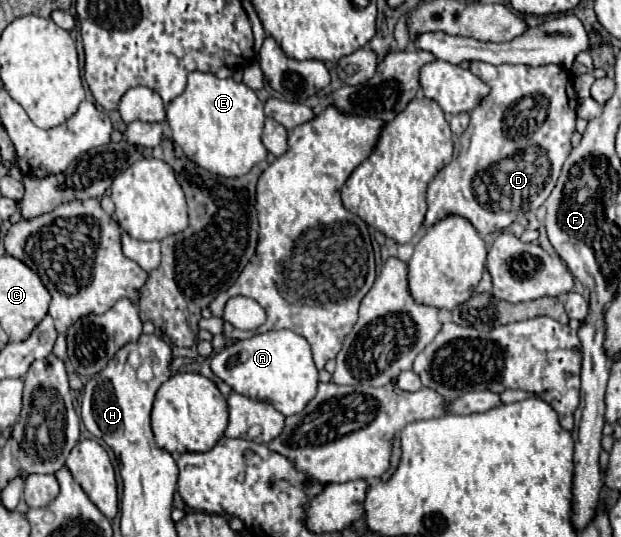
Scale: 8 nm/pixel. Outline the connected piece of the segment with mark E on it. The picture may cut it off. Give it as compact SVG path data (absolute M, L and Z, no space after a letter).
M191 72L187 76L187 88L181 96L171 100L167 106L167 124L171 128L171 136L175 144L179 144L189 160L199 164L201 168L225 176L225 178L237 178L247 174L255 164L267 158L267 148L261 142L261 132L263 132L263 102L257 98L255 90L245 86L243 82L235 82L233 78L219 80L211 72Z

